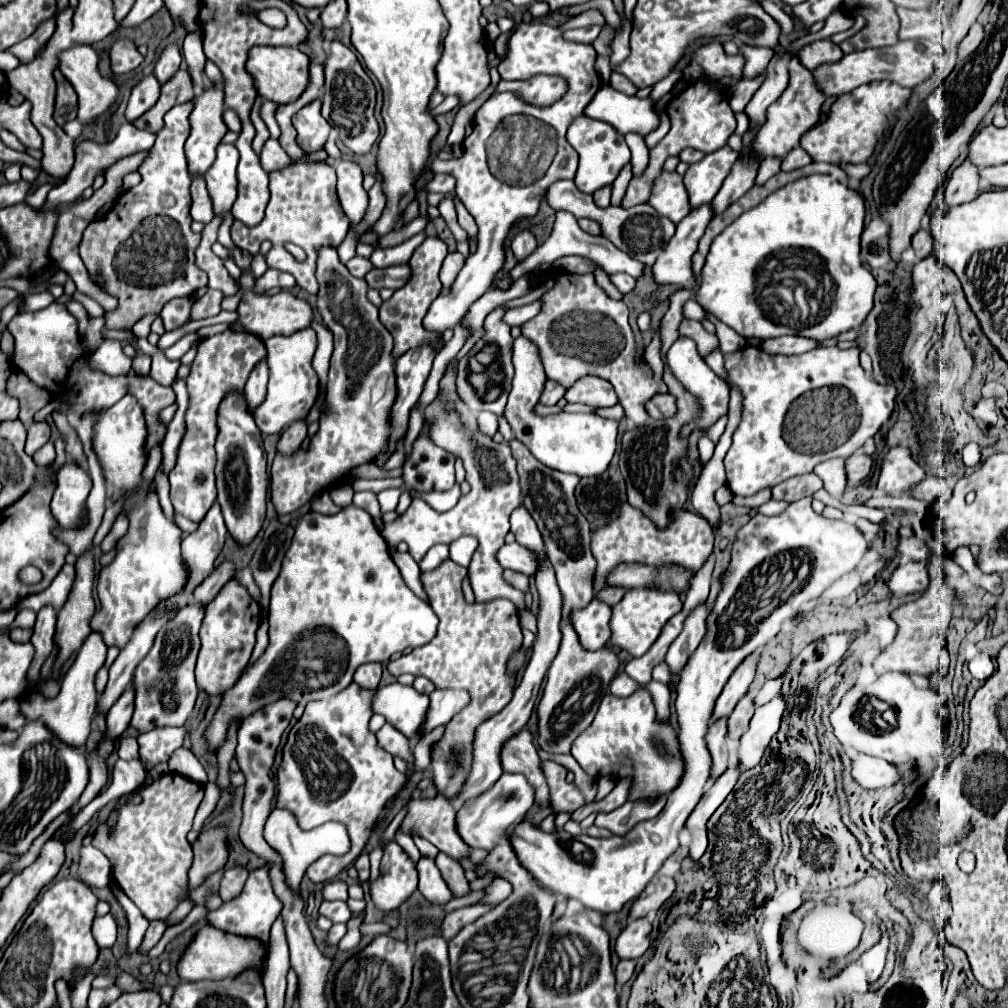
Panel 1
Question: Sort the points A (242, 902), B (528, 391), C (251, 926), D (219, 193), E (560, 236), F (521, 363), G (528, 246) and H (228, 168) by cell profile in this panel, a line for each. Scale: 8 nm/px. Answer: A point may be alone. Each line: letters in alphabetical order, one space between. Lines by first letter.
A C
B F
D H
E
G

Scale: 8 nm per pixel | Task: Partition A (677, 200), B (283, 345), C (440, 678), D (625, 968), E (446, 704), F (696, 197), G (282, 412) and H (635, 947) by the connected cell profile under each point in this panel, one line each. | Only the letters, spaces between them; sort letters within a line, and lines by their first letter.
A
B G
C
D
E
F
H

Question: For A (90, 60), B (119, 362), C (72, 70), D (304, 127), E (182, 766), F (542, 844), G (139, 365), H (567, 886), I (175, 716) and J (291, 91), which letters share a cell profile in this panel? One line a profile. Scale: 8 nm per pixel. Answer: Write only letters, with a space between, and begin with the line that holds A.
A C
B
D
E
F H
G
I
J

